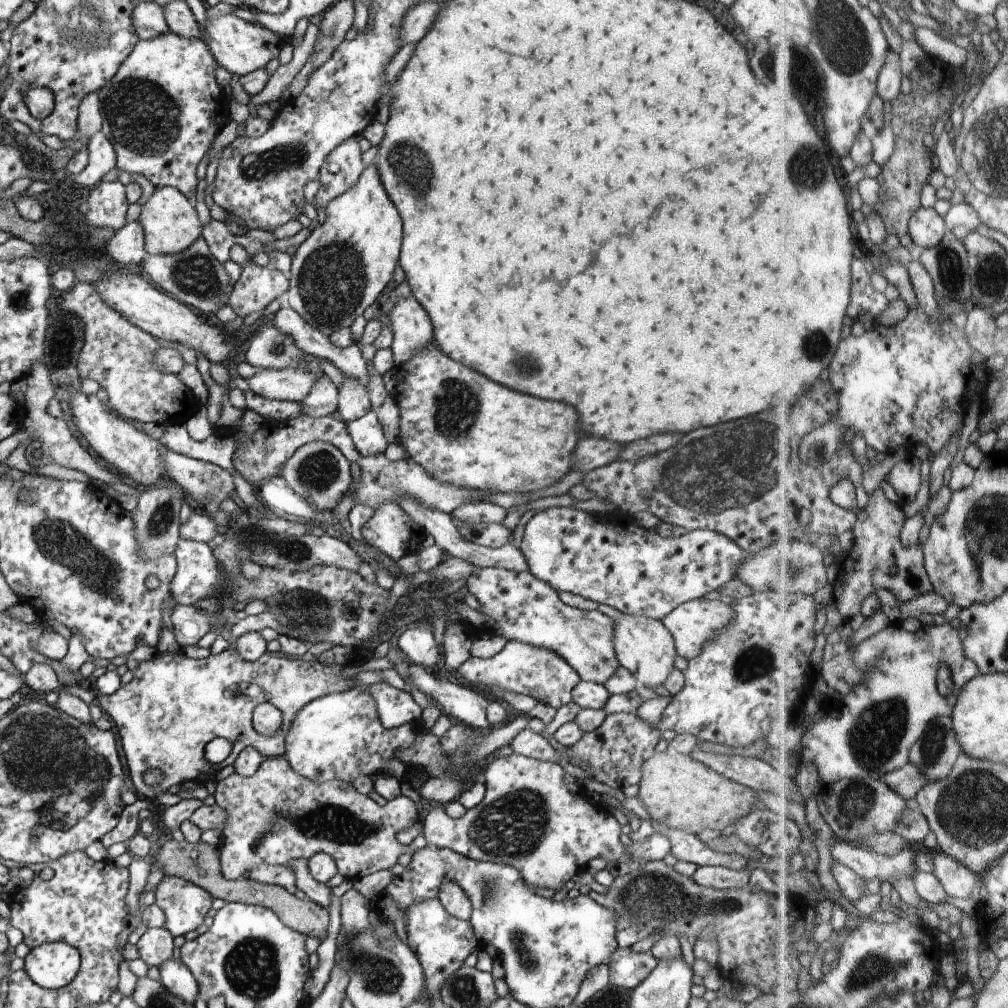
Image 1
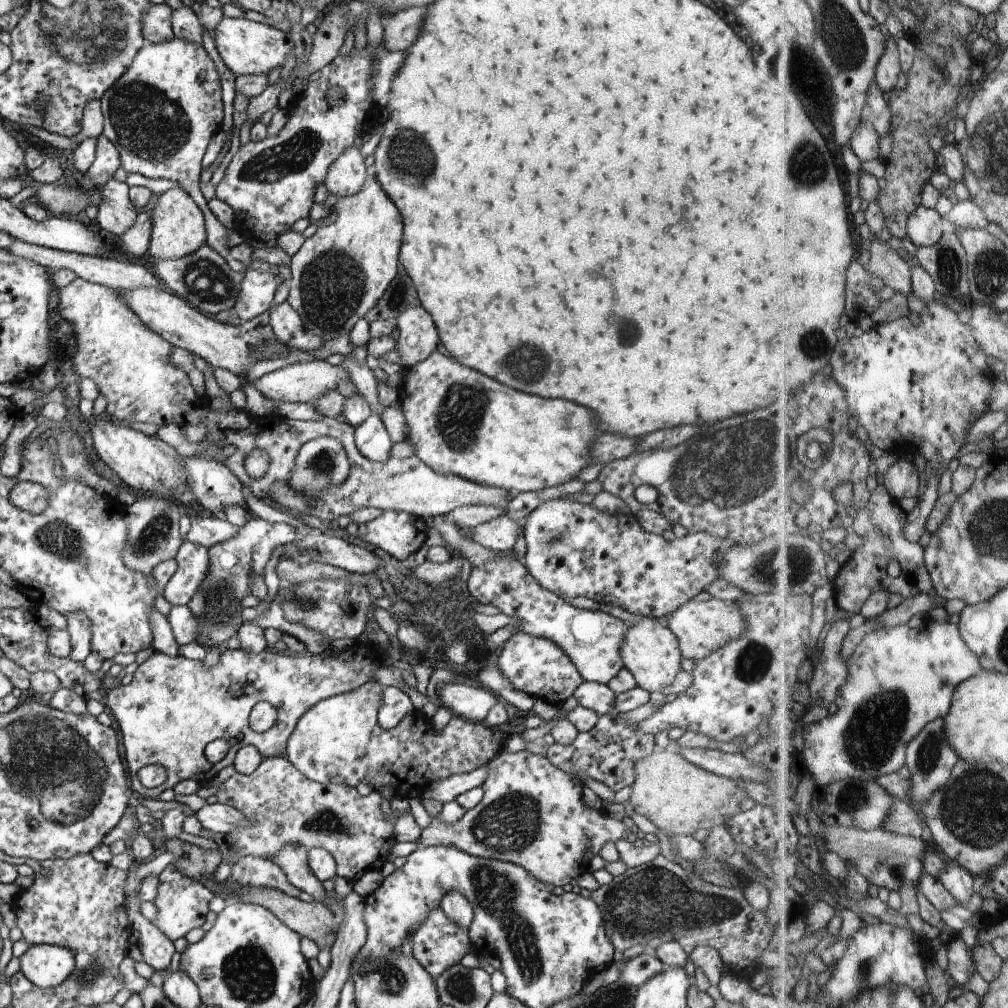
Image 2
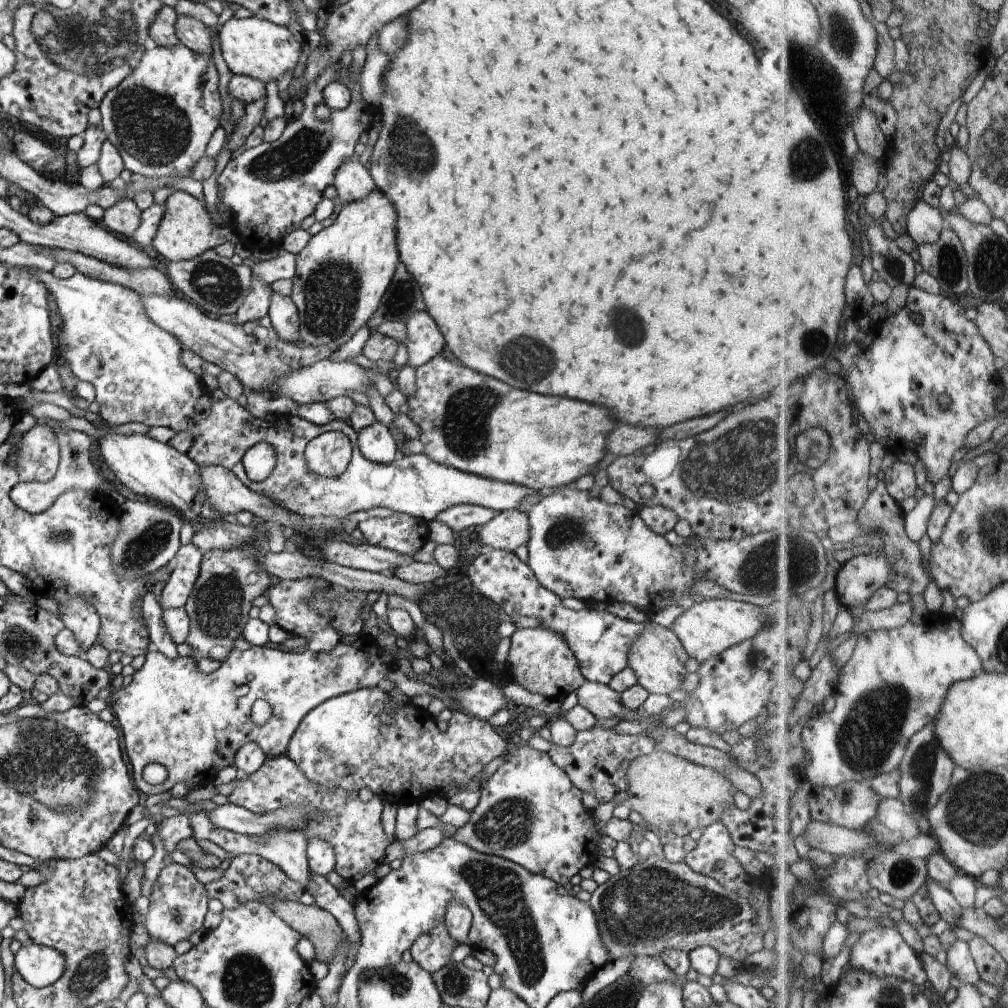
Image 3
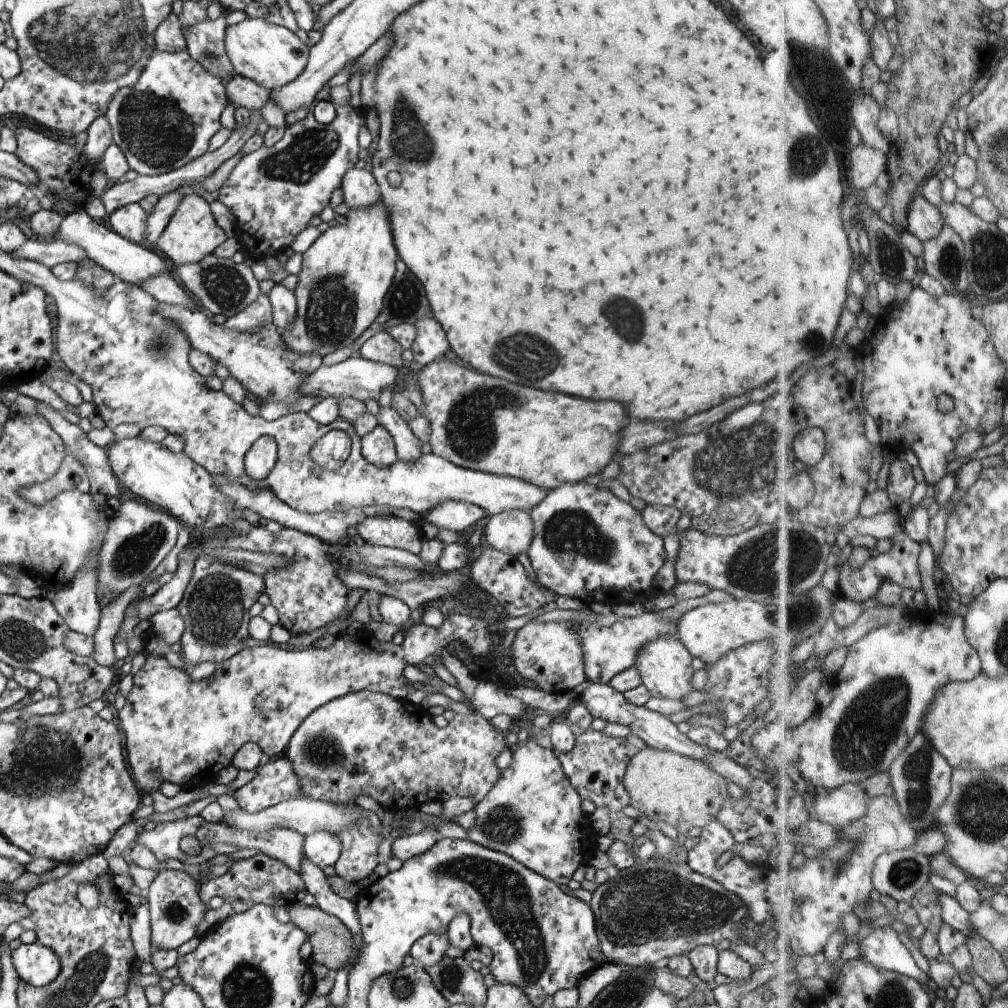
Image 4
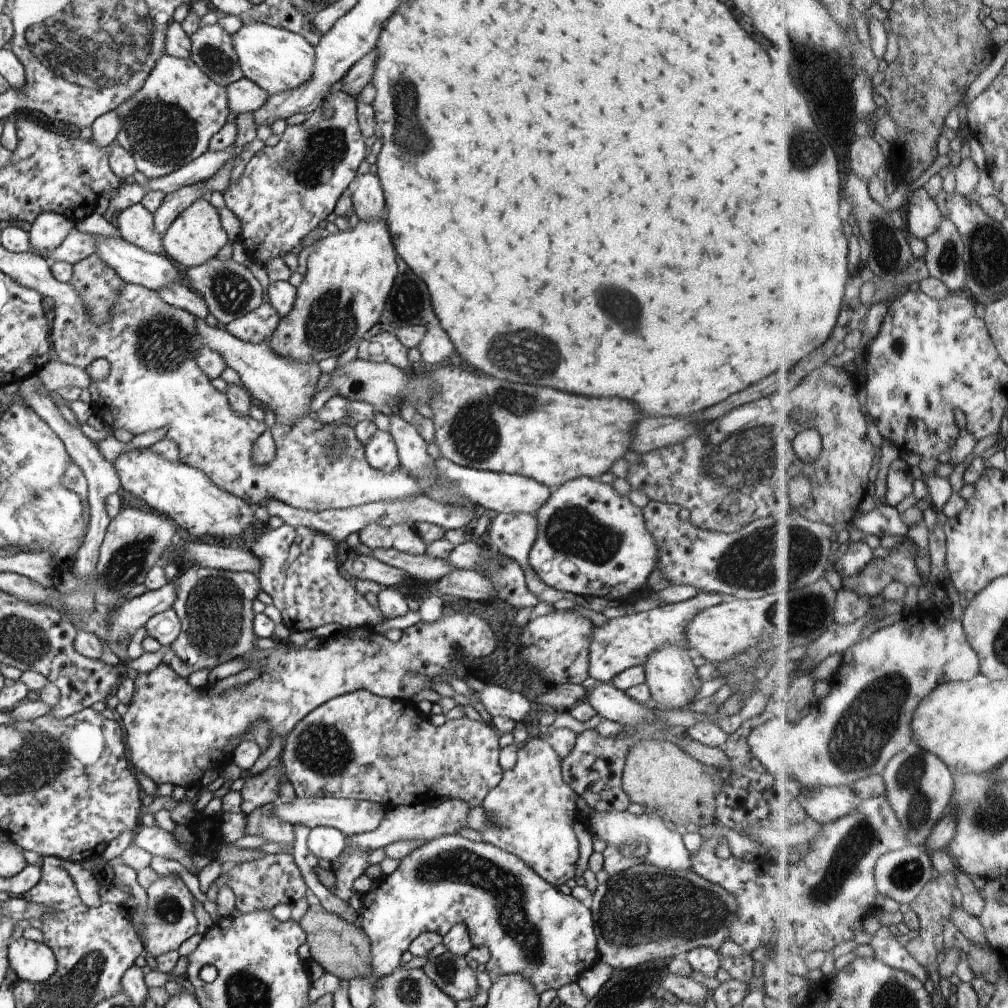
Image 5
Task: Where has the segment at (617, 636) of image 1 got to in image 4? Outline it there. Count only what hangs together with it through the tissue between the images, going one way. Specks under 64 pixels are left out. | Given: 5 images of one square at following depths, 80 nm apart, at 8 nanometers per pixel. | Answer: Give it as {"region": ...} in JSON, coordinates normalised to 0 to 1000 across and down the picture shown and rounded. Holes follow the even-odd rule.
{"region":[[[657,630],[645,636],[635,646],[630,662],[633,663],[637,679],[643,683],[646,690],[677,694],[688,685],[687,671],[688,671],[689,664],[687,662],[687,654],[685,646],[671,630]]]}

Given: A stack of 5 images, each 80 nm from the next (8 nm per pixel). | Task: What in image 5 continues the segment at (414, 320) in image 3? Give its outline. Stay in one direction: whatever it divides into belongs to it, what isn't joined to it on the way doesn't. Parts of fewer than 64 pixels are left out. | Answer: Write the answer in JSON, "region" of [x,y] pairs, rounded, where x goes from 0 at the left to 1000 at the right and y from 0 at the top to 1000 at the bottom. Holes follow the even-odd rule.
{"region":[[[431,319],[422,324],[424,330],[416,341],[415,347],[423,361],[433,363],[433,361],[440,359],[442,355],[446,355],[450,351],[451,343],[444,330],[439,325],[437,325],[437,321]]]}

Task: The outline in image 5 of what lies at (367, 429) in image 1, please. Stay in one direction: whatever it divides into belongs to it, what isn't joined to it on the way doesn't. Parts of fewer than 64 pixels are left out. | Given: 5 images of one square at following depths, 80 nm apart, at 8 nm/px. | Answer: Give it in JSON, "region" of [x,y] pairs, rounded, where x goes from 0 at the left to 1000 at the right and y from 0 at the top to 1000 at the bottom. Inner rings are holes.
{"region":[[[374,427],[362,442],[362,451],[369,464],[380,469],[390,469],[399,464],[396,448],[386,429]]]}

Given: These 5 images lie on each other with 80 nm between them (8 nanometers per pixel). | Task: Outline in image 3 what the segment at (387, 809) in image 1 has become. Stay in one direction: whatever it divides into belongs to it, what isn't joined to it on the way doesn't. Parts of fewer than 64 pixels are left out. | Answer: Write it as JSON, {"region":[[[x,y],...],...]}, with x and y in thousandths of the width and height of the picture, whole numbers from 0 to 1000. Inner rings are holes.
{"region":[[[285,748],[265,752],[246,773],[236,776],[225,791],[229,794],[228,797],[258,808],[292,796],[304,802],[313,800],[313,810],[303,814],[300,820],[276,824],[300,824],[306,835],[313,830],[324,833],[332,841],[332,864],[341,874],[350,875],[366,865],[371,866],[373,859],[380,855],[381,843],[386,838],[378,811],[383,796],[371,789],[369,794],[361,797],[357,795],[354,787],[340,785],[337,781],[319,783],[306,775],[304,769]],[[178,856],[162,859],[148,889],[149,897],[144,918],[150,931],[173,939],[177,934],[187,932],[194,923],[200,921],[208,892],[204,887],[203,877],[219,871],[221,867],[222,863],[217,859],[188,861]]]}

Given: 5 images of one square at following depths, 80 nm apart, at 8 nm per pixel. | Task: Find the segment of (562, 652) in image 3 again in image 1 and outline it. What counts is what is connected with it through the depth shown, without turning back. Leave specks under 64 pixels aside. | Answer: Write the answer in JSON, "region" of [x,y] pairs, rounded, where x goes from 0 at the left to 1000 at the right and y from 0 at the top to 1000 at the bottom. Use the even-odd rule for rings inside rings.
{"region":[[[504,636],[488,653],[466,652],[453,663],[454,669],[466,679],[478,679],[482,683],[499,683],[505,687],[528,690],[535,697],[554,704],[568,694],[567,686],[576,676],[575,670],[554,648],[516,636]]]}

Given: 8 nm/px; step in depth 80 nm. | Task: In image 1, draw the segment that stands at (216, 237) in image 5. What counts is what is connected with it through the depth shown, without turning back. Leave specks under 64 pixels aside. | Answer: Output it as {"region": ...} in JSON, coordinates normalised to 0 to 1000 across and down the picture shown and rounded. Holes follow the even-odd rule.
{"region":[[[161,186],[152,190],[151,195],[141,205],[138,214],[144,230],[146,253],[175,252],[188,246],[200,233],[200,220],[192,207],[192,202],[176,187]]]}

